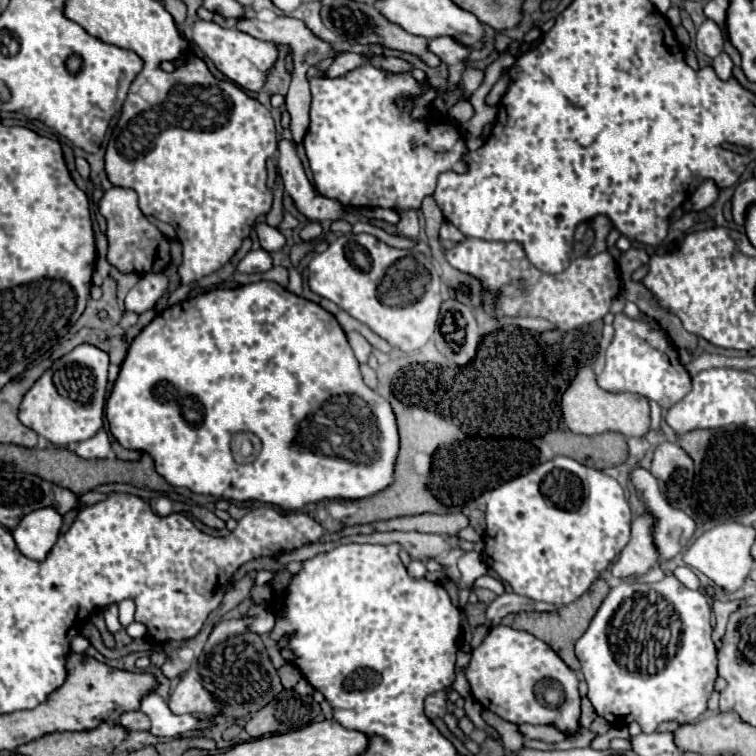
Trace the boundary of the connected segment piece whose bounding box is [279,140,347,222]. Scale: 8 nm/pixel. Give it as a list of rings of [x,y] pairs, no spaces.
[[[279,142],[279,170],[283,176],[285,192],[293,198],[297,210],[307,216],[309,220],[339,220],[347,214],[347,208],[327,196],[321,196],[309,178],[305,176],[303,164],[297,158],[297,152],[291,142]]]

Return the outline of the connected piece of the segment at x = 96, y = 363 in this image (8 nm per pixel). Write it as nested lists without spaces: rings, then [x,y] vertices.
[[[79,344],[69,354],[53,362],[53,366],[31,386],[19,406],[19,420],[55,446],[67,446],[87,440],[103,428],[103,408],[107,390],[109,356],[91,346]]]

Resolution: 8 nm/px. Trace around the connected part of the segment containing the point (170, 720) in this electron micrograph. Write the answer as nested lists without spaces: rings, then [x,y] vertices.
[[[149,692],[141,698],[139,710],[151,718],[151,732],[157,736],[177,738],[189,730],[203,730],[205,726],[205,722],[199,722],[189,714],[183,714],[183,716],[173,714],[167,702],[155,692]]]

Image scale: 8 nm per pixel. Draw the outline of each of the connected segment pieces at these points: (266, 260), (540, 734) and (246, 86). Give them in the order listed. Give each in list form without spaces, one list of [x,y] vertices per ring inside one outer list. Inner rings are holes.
[[[251,250],[237,266],[239,272],[247,272],[247,274],[253,274],[253,272],[267,272],[269,268],[273,266],[273,260],[269,256],[267,250]]]
[[[521,724],[519,726],[519,732],[525,736],[525,738],[531,738],[531,740],[541,740],[541,742],[559,742],[559,740],[565,740],[567,736],[563,736],[563,732],[551,728],[551,726],[531,726],[531,724]]]
[[[201,18],[191,28],[191,40],[205,52],[207,58],[211,58],[215,62],[215,66],[229,80],[233,80],[243,90],[251,90],[251,92],[257,92],[263,86],[265,74],[277,58],[277,46],[275,44],[257,40],[257,38],[237,30],[237,28],[229,30],[229,28],[223,28],[215,22],[207,22],[207,20],[201,20]]]

